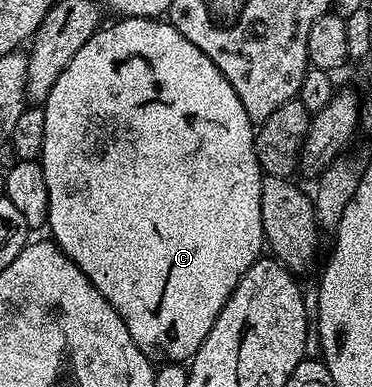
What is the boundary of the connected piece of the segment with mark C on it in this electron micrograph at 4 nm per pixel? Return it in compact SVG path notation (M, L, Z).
M119 17L111 26L103 25L88 44L68 60L68 68L64 68L64 72L60 72L60 80L52 84L52 92L48 92L42 111L44 148L40 161L44 181L48 183L46 226L50 230L49 237L75 262L80 272L92 280L100 296L116 308L132 340L136 340L136 348L140 348L146 358L155 364L163 359L170 364L185 363L194 357L200 344L204 344L208 332L212 332L216 316L220 316L244 272L248 272L248 268L252 268L252 264L264 254L260 220L260 188L264 175L254 147L256 126L250 121L248 112L244 112L244 104L240 104L236 88L232 88L224 72L220 72L220 68L216 68L216 64L212 64L196 44L192 44L192 40L184 37L168 20Z

